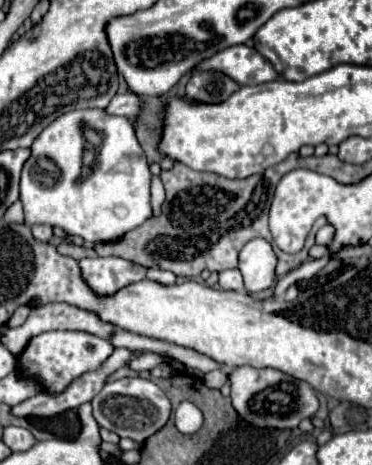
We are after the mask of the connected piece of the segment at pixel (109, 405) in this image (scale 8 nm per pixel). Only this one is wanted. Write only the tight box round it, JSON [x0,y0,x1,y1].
[92,377,170,443]

